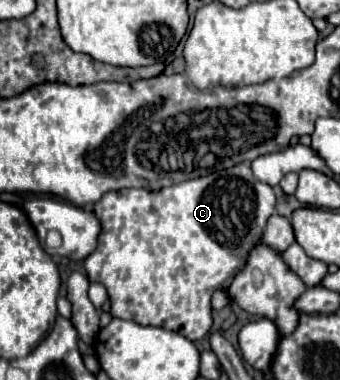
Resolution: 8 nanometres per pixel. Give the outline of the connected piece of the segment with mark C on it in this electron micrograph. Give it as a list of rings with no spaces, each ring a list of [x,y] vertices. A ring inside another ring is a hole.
[[[247,162],[223,172],[165,186],[163,190],[113,190],[93,206],[101,232],[95,252],[91,252],[85,260],[89,282],[99,282],[107,288],[111,316],[133,320],[141,326],[173,330],[193,342],[201,340],[209,334],[213,324],[211,294],[215,290],[227,290],[235,274],[243,270],[247,254],[261,240],[263,226],[273,214],[273,208],[275,194],[271,186],[255,180]]]

